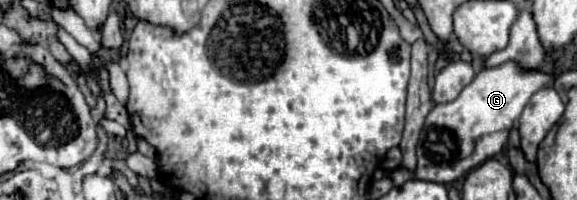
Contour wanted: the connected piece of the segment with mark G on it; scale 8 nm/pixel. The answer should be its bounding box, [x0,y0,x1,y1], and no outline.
[415,61,551,183]

